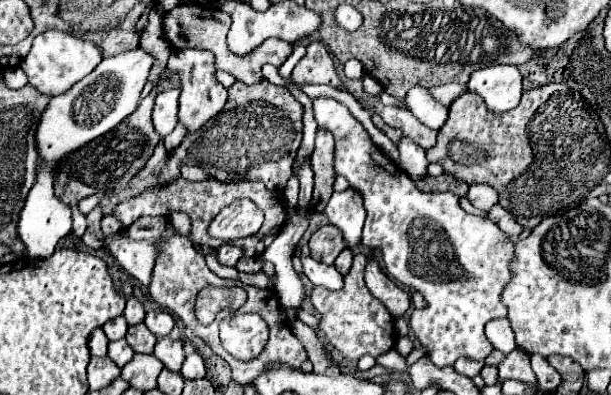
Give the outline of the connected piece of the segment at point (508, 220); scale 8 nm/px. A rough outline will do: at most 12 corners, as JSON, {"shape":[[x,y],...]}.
{"shape":[[500,205],[488,211],[494,221],[506,235],[518,237],[522,225]]}

